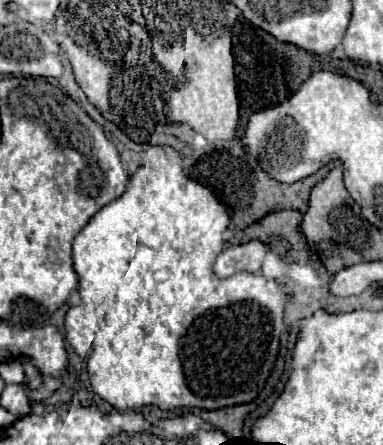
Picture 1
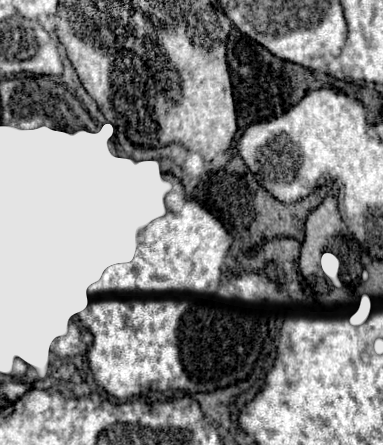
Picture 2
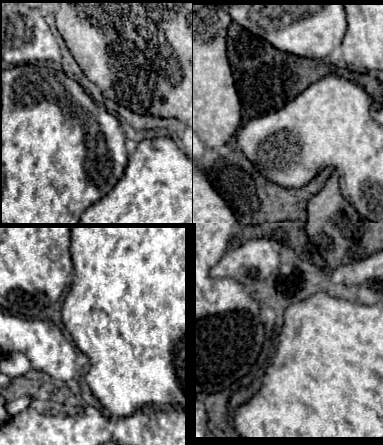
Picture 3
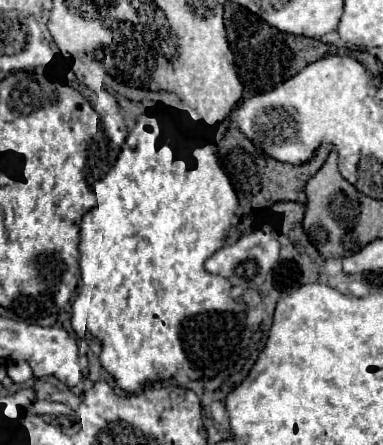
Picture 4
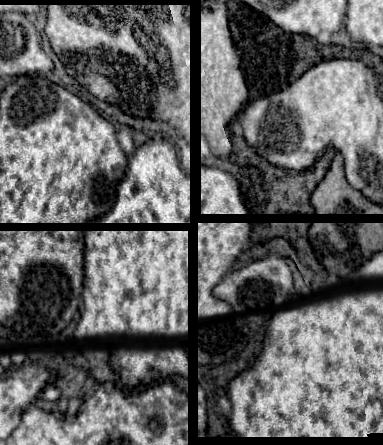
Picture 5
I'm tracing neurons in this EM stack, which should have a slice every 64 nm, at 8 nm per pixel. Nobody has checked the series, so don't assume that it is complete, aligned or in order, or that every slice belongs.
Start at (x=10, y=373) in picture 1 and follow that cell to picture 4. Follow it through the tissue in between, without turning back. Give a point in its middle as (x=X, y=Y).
(x=23, y=372)

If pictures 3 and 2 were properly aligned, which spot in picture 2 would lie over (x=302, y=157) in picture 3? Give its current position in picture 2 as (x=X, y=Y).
(x=301, y=163)

